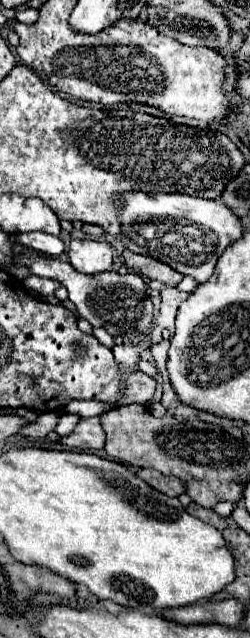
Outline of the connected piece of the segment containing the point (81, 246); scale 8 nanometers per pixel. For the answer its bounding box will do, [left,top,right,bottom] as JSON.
[68,240,112,274]

